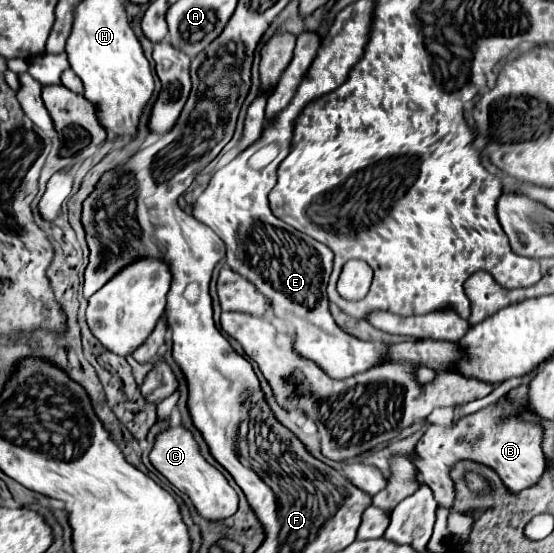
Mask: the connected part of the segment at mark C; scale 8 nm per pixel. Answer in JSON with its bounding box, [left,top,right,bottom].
[149,425,237,521]

